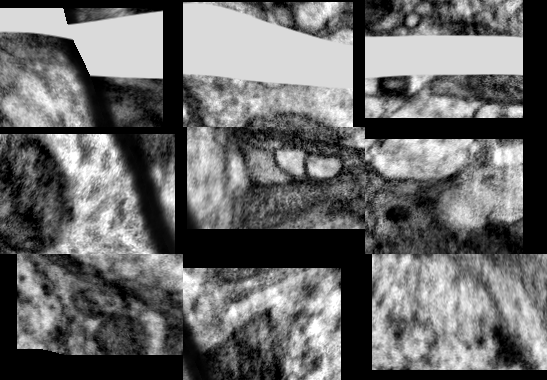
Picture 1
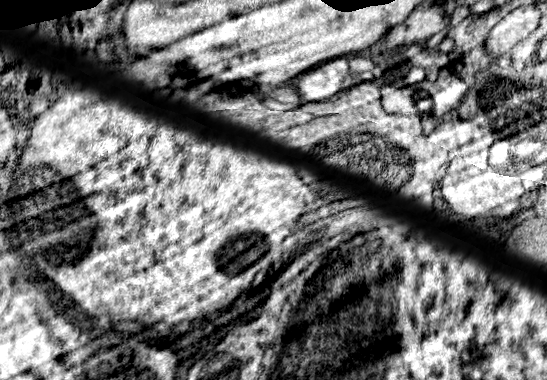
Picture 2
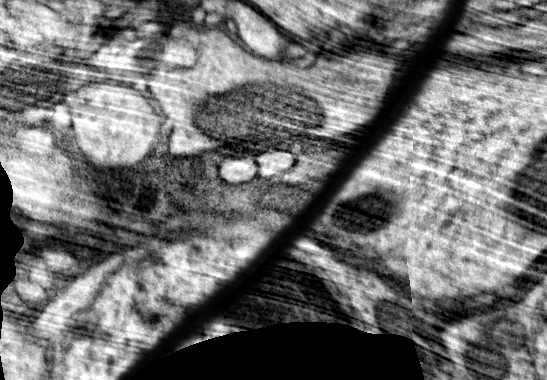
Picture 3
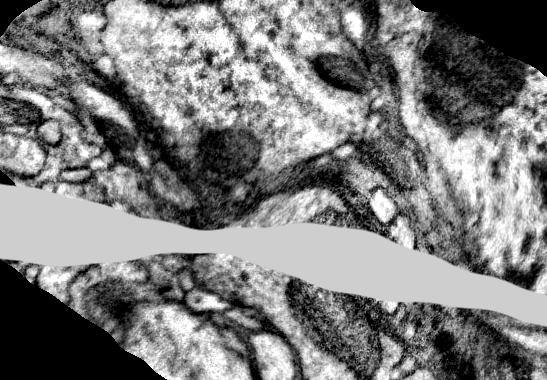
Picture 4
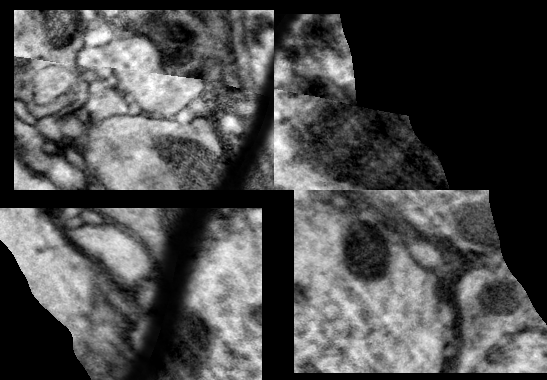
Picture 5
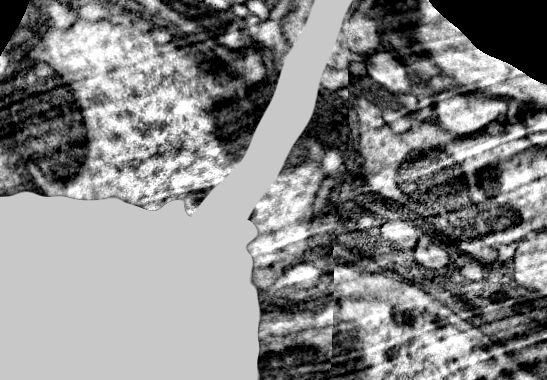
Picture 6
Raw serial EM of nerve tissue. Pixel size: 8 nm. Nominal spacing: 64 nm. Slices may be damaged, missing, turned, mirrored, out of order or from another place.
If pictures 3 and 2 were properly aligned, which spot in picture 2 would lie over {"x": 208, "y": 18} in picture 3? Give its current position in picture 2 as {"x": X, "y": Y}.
{"x": 368, "y": 75}

